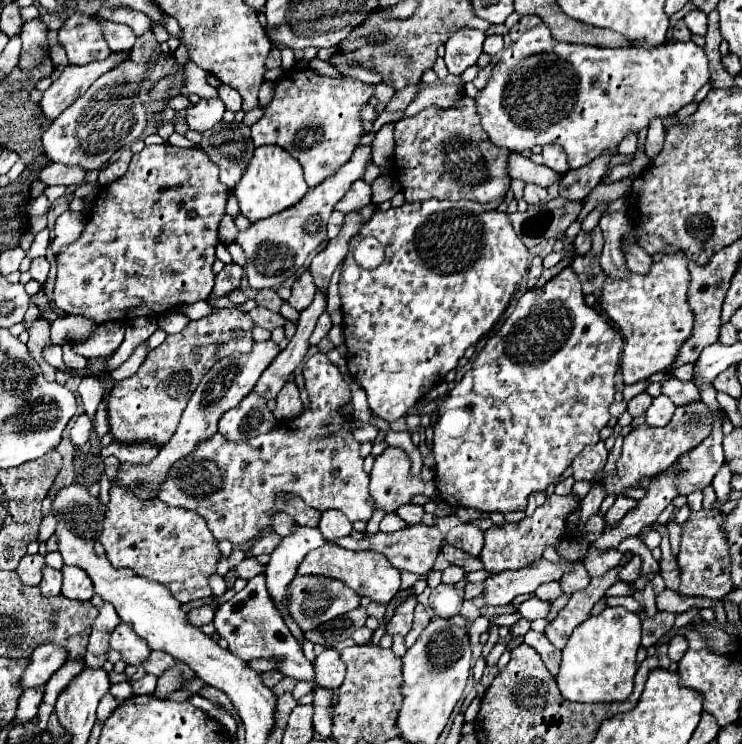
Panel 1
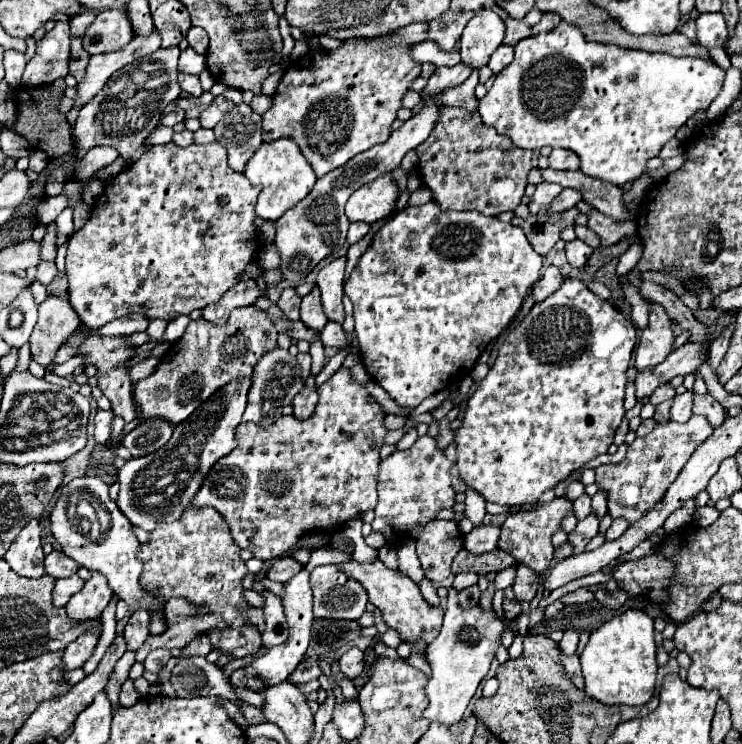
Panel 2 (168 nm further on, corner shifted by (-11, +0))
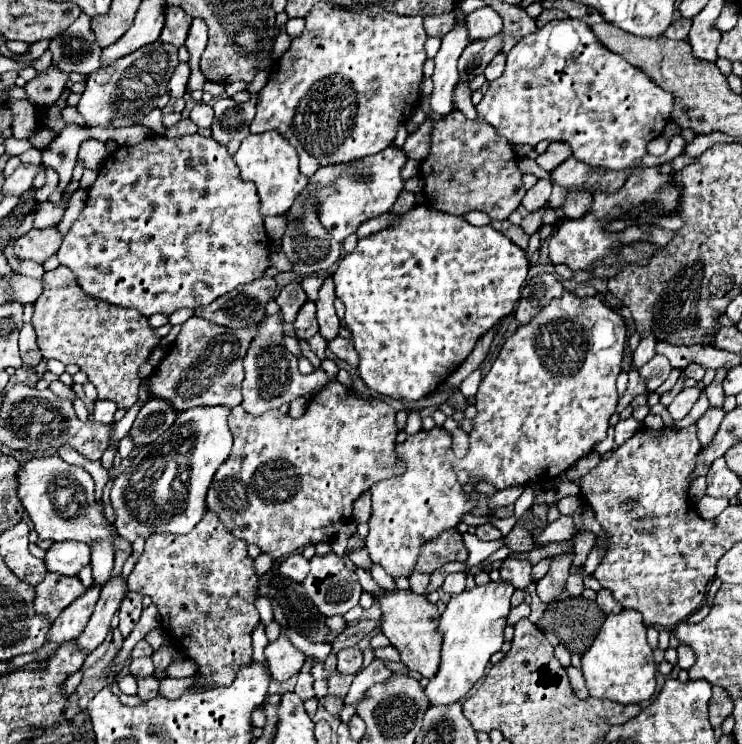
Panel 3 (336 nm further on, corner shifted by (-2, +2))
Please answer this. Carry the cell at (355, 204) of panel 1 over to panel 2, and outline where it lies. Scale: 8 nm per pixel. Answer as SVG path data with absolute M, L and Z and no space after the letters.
M390 174L364 184L346 202L346 216L350 222L376 222L388 216L396 202L396 182Z

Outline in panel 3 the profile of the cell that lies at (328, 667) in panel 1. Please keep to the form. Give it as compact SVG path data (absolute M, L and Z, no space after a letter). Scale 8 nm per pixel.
M357 646L339 650L337 658L339 658L337 670L339 670L341 674L357 674L357 672L361 670L361 664L363 664L363 652L361 652Z

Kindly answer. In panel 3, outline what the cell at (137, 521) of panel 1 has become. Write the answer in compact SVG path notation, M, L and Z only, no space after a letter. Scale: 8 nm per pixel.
M207 512L189 534L153 534L151 538L147 538L145 552L127 578L129 590L143 592L157 606L165 632L173 634L173 648L183 650L183 654L197 664L197 680L193 684L195 688L227 686L235 680L235 672L239 672L243 664L251 664L253 660L251 634L261 622L255 608L255 602L259 598L259 576L255 574L253 558L249 560L247 556L247 546L247 542L231 536L231 532L223 528L213 512Z

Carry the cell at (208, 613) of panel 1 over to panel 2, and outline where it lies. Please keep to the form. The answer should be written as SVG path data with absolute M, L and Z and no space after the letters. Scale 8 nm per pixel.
M198 614L194 618L188 618L180 624L170 624L164 634L160 636L148 636L148 640L136 650L136 660L144 662L148 652L156 648L184 648L190 640L194 640L198 634L210 630L210 628L224 628L224 620L216 618L216 614Z

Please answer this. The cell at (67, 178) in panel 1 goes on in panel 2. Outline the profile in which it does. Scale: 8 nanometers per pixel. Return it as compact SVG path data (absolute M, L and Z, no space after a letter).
M96 146L96 148L92 148L92 150L78 162L78 166L76 166L76 170L74 170L76 182L90 180L98 170L106 168L106 166L112 164L116 158L118 158L116 148L110 148L110 146Z

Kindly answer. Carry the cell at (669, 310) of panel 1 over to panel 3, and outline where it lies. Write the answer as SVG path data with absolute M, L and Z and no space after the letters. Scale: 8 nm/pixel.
M653 336L641 340L639 348L633 352L633 366L635 366L637 370L655 356L655 344L657 344L657 340L655 340Z

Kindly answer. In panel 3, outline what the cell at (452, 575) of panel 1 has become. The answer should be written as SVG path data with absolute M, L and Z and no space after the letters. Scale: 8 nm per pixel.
M457 572L457 574L447 574L445 582L443 582L443 590L447 594L457 594L465 590L465 572Z

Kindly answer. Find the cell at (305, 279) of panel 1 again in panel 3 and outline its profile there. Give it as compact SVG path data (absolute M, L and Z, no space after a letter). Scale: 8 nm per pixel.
M311 300L301 308L293 326L295 326L299 340L309 340L319 332L319 324L317 324L317 318L315 318L315 304Z

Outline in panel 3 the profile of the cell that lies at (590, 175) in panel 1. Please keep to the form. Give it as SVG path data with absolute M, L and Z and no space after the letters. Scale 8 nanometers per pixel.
M537 210L537 212L531 212L523 218L523 222L519 224L523 228L523 232L527 232L527 236L533 236L537 232L537 228L541 226L541 218L543 218L543 210Z

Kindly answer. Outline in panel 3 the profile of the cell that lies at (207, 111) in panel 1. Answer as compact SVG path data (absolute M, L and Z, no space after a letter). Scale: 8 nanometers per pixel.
M195 104L195 108L191 110L191 120L199 128L211 126L211 122L213 122L213 108L209 104Z

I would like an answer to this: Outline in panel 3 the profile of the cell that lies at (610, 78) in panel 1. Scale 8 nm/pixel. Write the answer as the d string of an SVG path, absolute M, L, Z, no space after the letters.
M553 20L535 34L525 36L509 54L505 72L491 82L487 94L477 106L477 114L491 124L499 136L515 144L537 146L541 140L567 142L573 156L595 168L625 170L647 154L645 146L657 138L667 124L673 108L673 96L651 82L639 68L605 48L583 20Z

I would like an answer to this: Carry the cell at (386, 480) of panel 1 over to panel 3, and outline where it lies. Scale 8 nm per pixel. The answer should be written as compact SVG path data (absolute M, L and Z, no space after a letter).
M445 428L417 432L403 444L397 444L395 452L403 456L407 470L401 476L381 480L371 486L373 514L369 518L369 536L365 548L375 564L383 566L393 578L409 578L415 572L421 546L427 540L455 528L463 522L465 514L471 514L479 502L471 500L457 480L453 438Z

